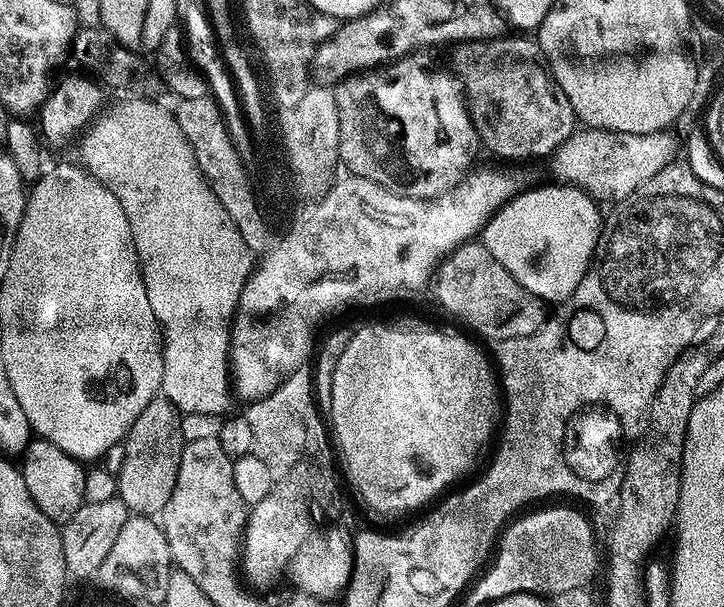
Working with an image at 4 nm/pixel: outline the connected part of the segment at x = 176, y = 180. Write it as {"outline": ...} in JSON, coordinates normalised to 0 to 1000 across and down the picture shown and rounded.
{"outline":[[[182,161],[177,171],[166,171],[155,191],[142,191],[126,209],[127,226],[122,231],[122,265],[119,275],[128,293],[141,300],[169,333],[169,346],[174,346],[174,359],[180,366],[180,386],[185,392],[188,417],[193,427],[193,450],[199,455],[202,491],[207,491],[207,511],[213,511],[213,524],[218,524],[221,544],[227,557],[227,614],[221,631],[224,651],[242,669],[250,682],[290,682],[308,687],[316,677],[323,654],[323,633],[318,624],[318,575],[320,572],[320,532],[326,526],[326,507],[331,502],[331,486],[340,471],[343,456],[351,446],[351,427],[343,417],[344,397],[333,389],[330,379],[316,362],[307,339],[298,331],[298,323],[282,297],[282,288],[273,280],[268,254],[231,176],[220,178],[204,161]]]}

